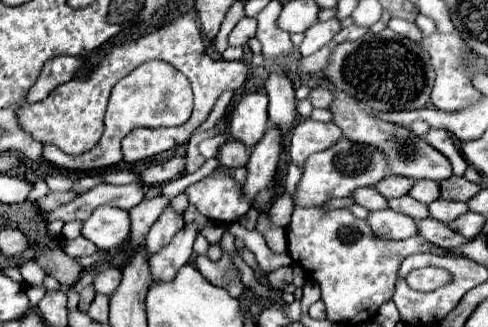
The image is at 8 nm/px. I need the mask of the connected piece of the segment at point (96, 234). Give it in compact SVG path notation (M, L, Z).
M97 207L89 219L83 221L83 229L81 229L81 235L85 239L89 239L91 243L97 245L97 249L117 249L121 247L123 241L127 241L129 237L129 215L127 211L123 209L117 209L117 207Z

